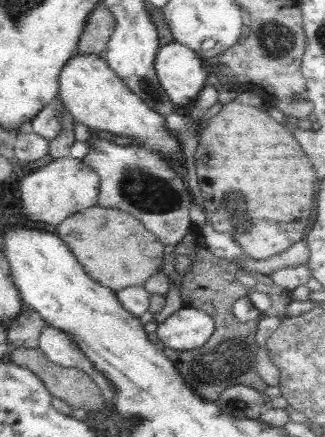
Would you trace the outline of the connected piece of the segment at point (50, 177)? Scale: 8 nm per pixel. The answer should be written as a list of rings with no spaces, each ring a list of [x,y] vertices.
[[[62,157],[40,167],[37,171],[28,172],[22,178],[20,197],[22,212],[34,222],[46,222],[57,226],[74,214],[97,206],[101,195],[102,177],[94,168],[82,159]]]

